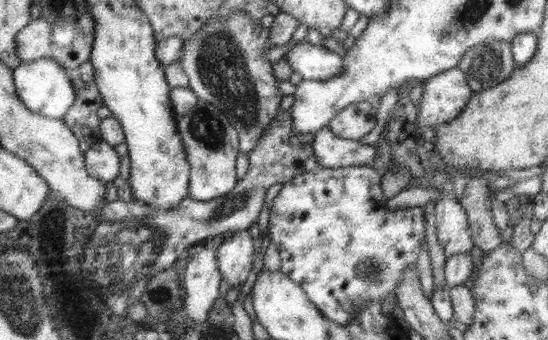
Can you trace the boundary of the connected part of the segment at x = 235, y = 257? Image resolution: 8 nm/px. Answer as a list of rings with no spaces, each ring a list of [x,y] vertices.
[[[247,231],[230,232],[216,249],[222,279],[231,287],[243,286],[253,267],[253,238]]]

